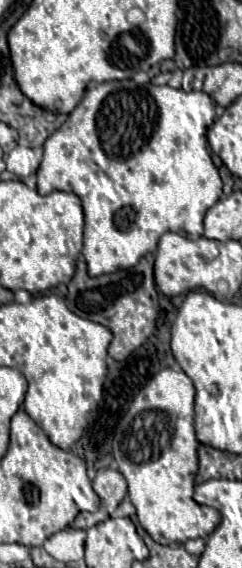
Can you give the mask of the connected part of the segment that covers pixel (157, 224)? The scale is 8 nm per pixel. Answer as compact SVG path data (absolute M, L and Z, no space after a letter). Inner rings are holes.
M123 79L123 81L105 81L99 85L93 85L87 89L83 101L69 113L67 121L47 137L45 145L43 145L43 161L37 169L37 191L41 195L49 195L53 191L69 191L75 193L81 199L81 205L84 212L84 233L83 233L83 249L82 256L87 261L89 267L89 277L99 277L105 273L115 273L121 269L129 269L133 265L137 265L137 261L149 253L155 251L159 237L169 229L181 235L189 235L191 239L197 239L203 235L203 217L207 213L209 207L213 207L221 195L223 195L223 183L219 177L217 167L213 165L213 159L207 151L207 141L205 141L205 133L207 127L215 121L215 103L213 99L203 93L203 91L183 91L183 89L173 89L169 85L153 85L153 83L145 83L145 85L135 85L133 79Z

